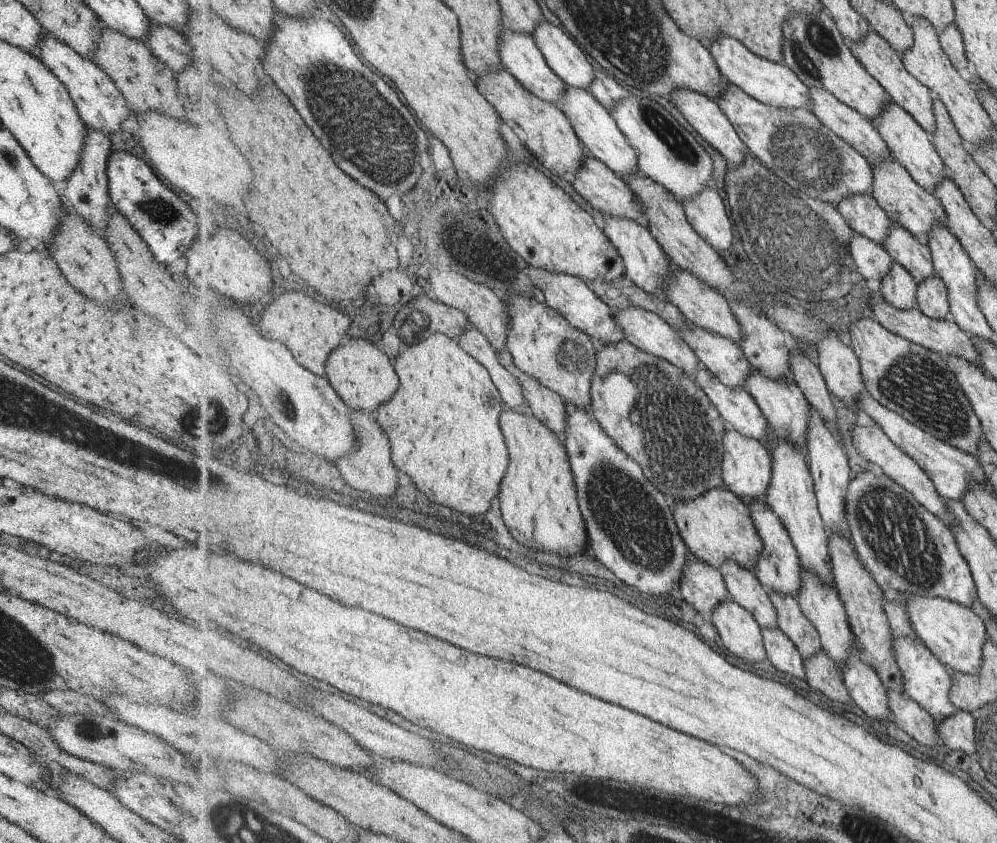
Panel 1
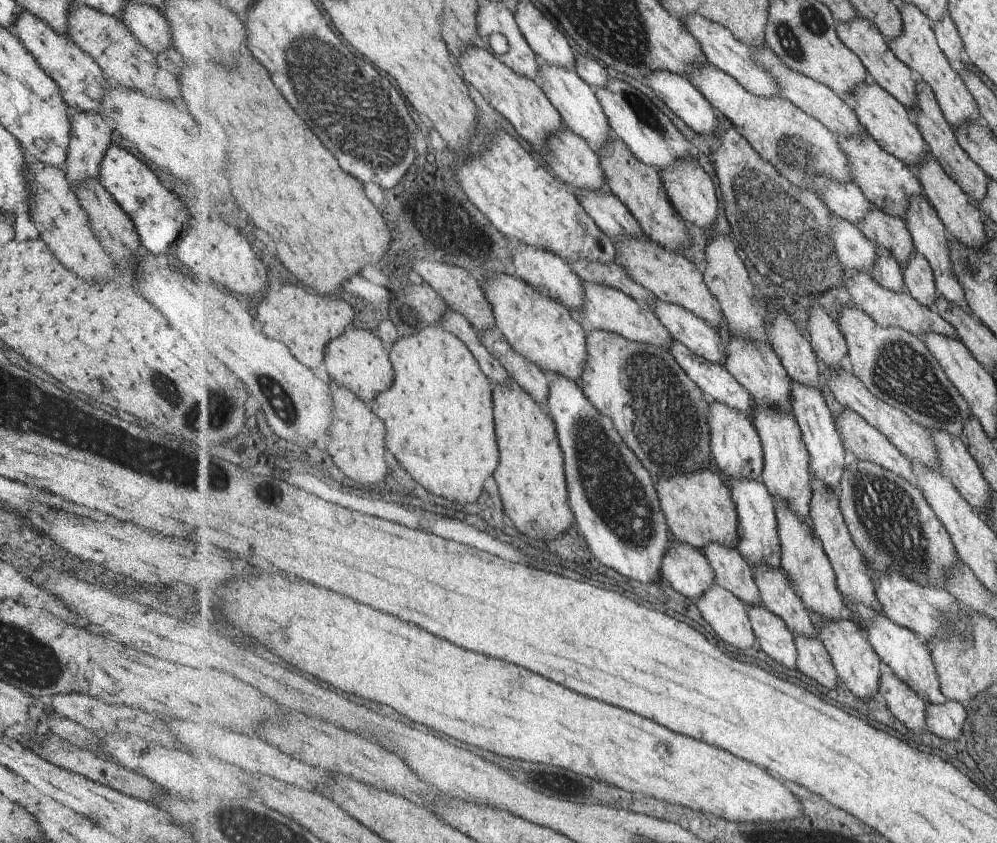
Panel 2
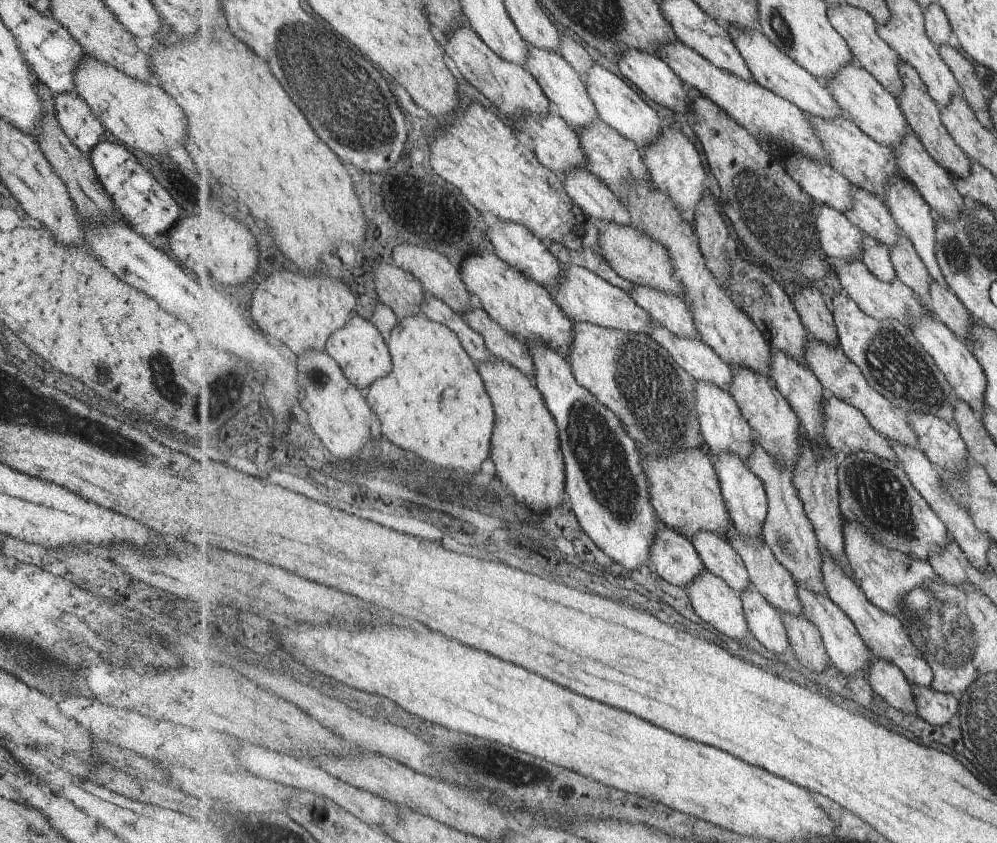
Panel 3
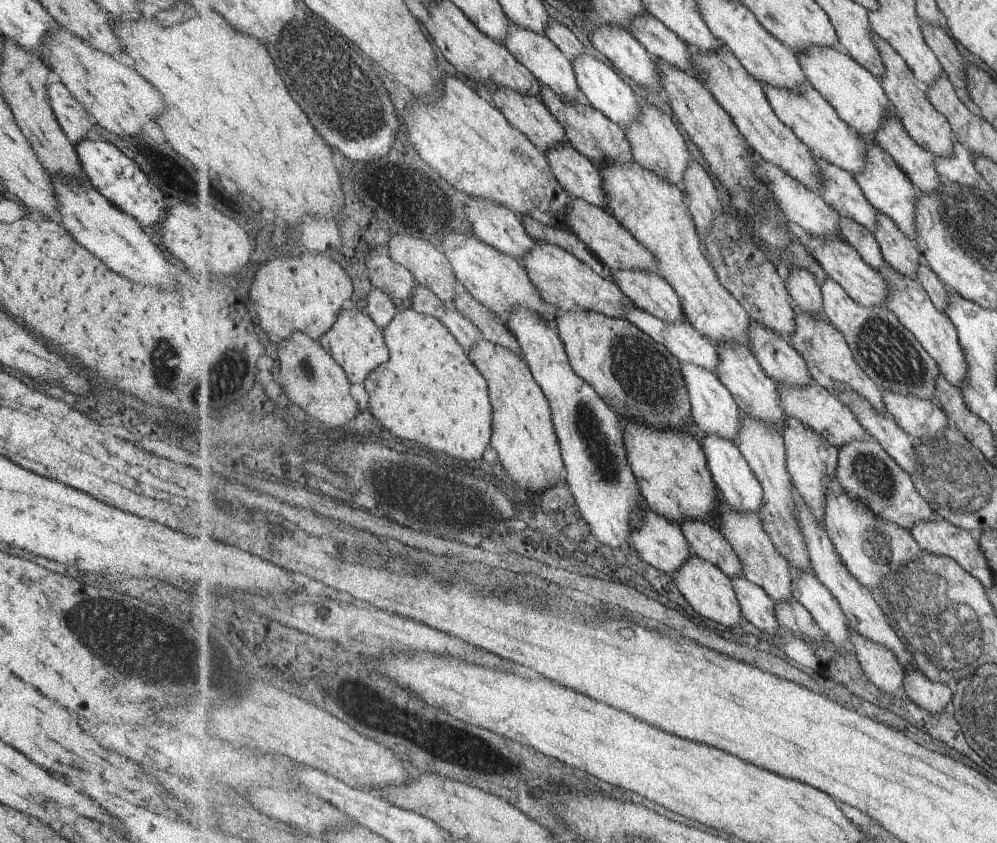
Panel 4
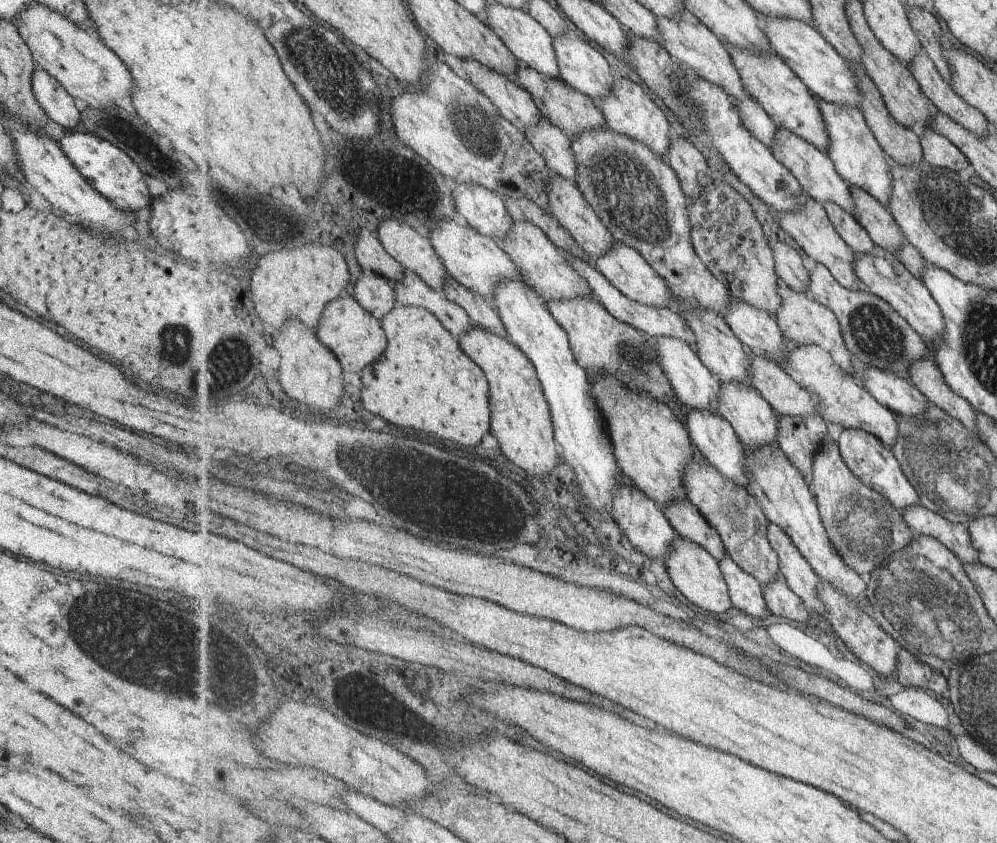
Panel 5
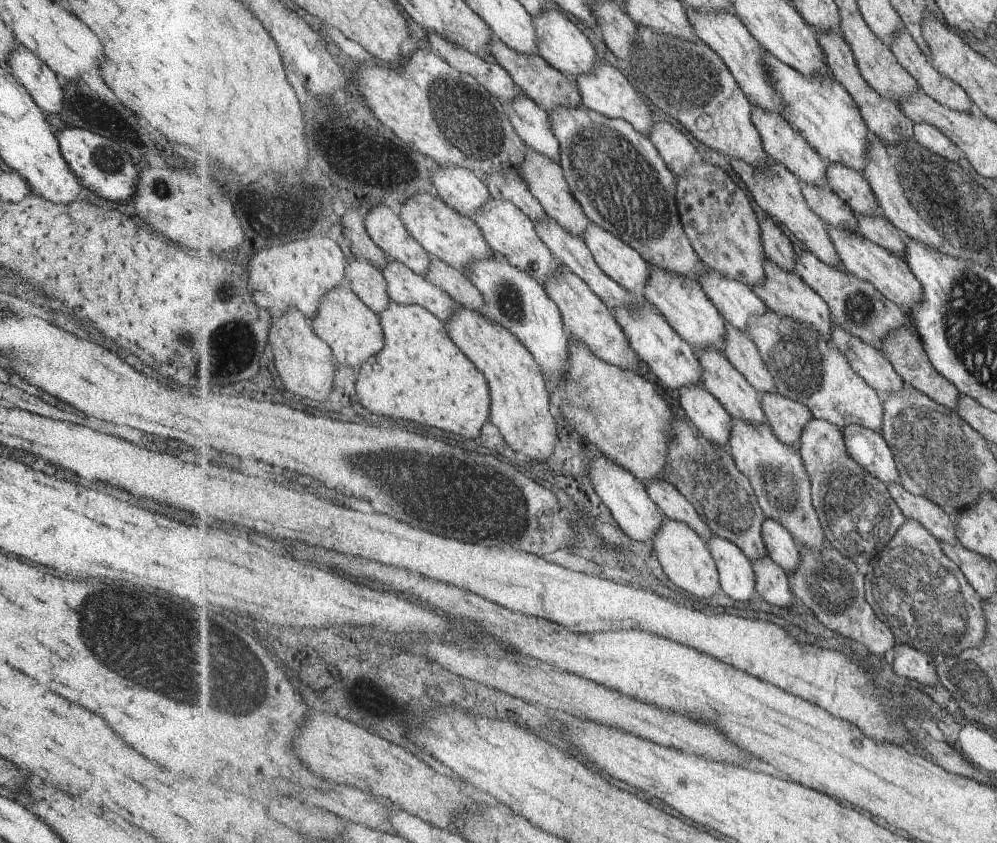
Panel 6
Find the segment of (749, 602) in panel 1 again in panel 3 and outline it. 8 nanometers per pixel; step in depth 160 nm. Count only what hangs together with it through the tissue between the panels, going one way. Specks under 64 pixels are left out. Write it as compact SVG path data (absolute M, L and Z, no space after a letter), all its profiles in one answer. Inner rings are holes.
M711 530L695 533L691 540L707 570L723 577L739 593L751 587L746 564L727 539Z

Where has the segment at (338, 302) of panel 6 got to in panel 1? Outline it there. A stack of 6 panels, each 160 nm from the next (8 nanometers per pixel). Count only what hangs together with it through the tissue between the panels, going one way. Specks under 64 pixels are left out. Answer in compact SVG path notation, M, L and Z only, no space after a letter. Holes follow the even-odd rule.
M347 338L331 355L326 365L326 375L339 397L355 411L376 415L378 409L395 397L401 382L388 355L365 338Z

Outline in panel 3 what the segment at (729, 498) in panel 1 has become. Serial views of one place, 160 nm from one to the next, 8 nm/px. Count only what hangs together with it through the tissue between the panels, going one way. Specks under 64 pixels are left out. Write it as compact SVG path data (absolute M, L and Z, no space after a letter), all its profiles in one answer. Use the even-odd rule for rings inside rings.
M687 447L670 455L642 456L650 482L650 499L662 525L677 529L691 539L695 533L713 531L722 534L729 526L730 511L726 507L722 484L705 447Z

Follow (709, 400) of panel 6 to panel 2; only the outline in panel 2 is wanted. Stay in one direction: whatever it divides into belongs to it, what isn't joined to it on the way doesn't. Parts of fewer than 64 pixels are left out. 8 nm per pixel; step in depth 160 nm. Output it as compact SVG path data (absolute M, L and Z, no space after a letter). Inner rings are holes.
M732 477L728 486L738 508L740 543L738 549L754 568L755 565L767 563L774 567L782 566L782 542L778 533L777 506L775 496L763 480Z

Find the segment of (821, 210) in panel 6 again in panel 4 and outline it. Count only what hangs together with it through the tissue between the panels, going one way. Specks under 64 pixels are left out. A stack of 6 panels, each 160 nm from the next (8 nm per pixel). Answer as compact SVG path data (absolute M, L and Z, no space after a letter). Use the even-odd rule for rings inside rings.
M849 217L840 218L842 237L849 241L862 255L863 260L877 270L882 270L886 260L876 236L866 226Z

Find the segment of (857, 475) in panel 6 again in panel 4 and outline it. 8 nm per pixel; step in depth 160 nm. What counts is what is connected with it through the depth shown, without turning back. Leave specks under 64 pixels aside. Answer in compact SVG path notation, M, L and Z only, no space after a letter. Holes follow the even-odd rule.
M836 474L829 486L824 526L843 562L859 582L871 590L877 588L889 572L905 568L923 552L911 530L896 522L885 520L865 503L853 498L843 488Z

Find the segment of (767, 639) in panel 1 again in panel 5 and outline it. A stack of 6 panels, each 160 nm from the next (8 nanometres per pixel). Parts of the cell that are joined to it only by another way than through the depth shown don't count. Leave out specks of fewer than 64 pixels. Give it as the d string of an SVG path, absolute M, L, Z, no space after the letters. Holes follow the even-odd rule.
M729 554L723 557L721 567L730 588L733 606L757 618L764 618L770 613L764 586L756 576L744 571Z

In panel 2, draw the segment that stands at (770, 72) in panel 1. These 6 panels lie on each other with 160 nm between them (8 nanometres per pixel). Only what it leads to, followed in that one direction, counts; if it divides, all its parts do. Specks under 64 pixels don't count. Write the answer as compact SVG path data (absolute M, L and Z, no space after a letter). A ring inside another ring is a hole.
M693 13L685 18L684 22L690 33L699 41L709 63L734 76L753 94L769 98L782 96L778 81L754 61L747 44L739 42L738 38L726 26L713 22L710 18L699 13Z

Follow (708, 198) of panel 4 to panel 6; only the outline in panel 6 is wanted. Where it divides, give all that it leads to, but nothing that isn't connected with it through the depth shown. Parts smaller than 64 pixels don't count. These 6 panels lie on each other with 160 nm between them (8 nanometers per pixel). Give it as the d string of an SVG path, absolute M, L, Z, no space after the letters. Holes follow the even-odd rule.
M655 118L647 136L658 148L659 154L672 170L685 170L699 162L697 148L693 146L693 142L687 138L687 134L683 134L671 122L657 121Z

